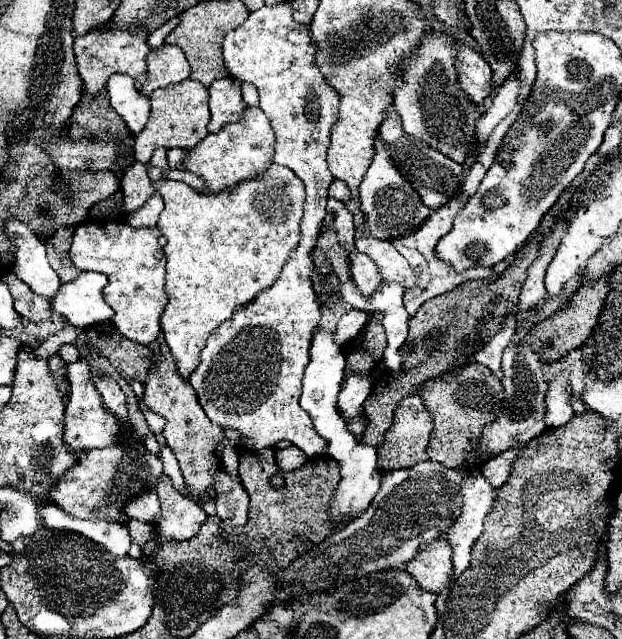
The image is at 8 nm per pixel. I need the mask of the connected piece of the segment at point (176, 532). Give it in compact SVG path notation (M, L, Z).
M166 474L160 476L160 486L156 486L162 510L156 518L158 536L174 536L172 540L182 542L198 534L206 520L206 512L192 500L178 494Z

